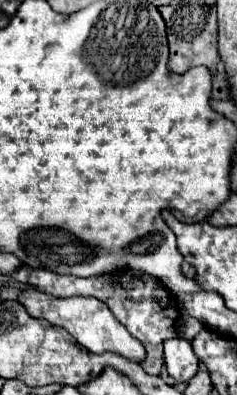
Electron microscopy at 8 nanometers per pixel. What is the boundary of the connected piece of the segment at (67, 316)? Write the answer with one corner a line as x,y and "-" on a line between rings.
27,287
25,291
21,291
21,295
17,297
17,301
27,309
29,315
37,317
37,319
47,319
53,325
59,325
63,329
67,329
73,339
83,345
85,349
89,349
91,353
117,353
129,361
143,361
145,359
145,347
141,345
141,341
137,341
111,313
111,309
95,299
95,297
53,297
47,293
41,293
35,287

